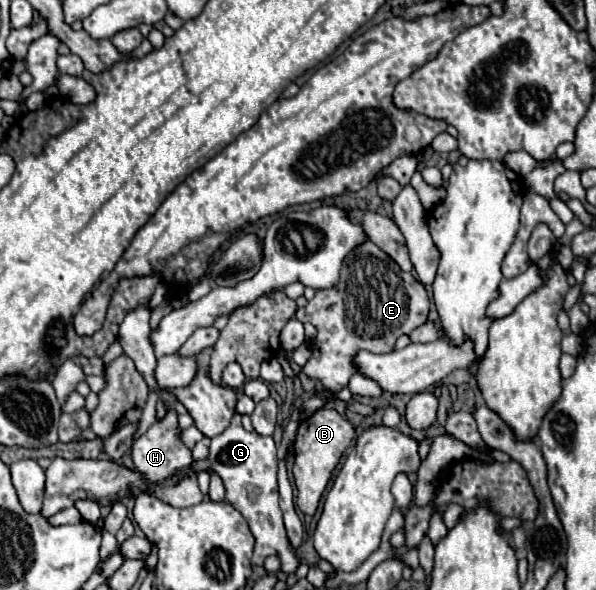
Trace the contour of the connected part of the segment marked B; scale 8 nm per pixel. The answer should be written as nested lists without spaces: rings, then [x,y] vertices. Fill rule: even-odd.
[[[320,408],[316,410],[312,416],[304,418],[298,426],[296,432],[296,440],[294,440],[294,484],[296,484],[296,506],[308,514],[314,516],[322,492],[326,490],[330,476],[334,472],[334,468],[338,466],[344,450],[352,444],[354,440],[354,426],[342,418],[336,410],[332,408]]]

